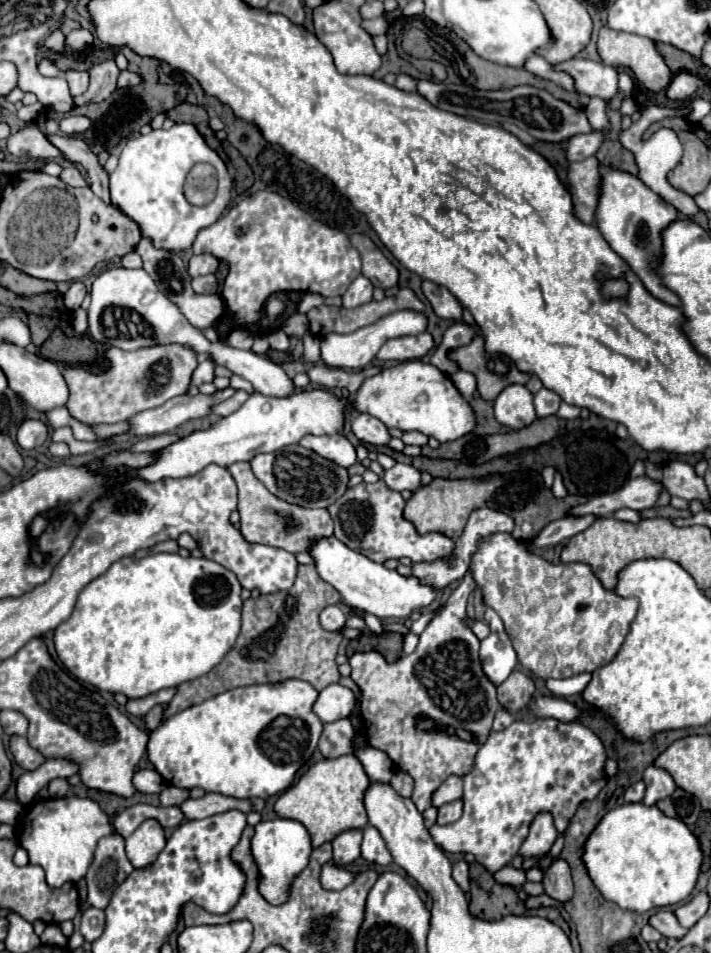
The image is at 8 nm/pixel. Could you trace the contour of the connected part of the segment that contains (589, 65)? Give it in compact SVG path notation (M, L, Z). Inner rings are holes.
M571 58L563 64L557 64L559 70L567 70L579 94L599 96L603 100L611 100L619 94L617 70L603 62L591 62L585 58Z

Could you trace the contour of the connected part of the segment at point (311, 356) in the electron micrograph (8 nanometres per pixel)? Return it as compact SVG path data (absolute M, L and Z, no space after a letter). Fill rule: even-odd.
M307 332L303 336L303 344L305 344L305 362L311 362L311 364L317 364L321 358L319 358L319 338L315 338L311 332Z

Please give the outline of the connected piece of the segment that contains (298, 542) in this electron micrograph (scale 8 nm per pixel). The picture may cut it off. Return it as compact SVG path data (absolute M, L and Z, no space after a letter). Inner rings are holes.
M235 462L227 468L239 488L239 514L241 532L247 542L259 542L275 548L283 548L291 554L307 552L309 544L321 536L333 536L333 520L327 510L309 510L275 498L253 474L249 462Z

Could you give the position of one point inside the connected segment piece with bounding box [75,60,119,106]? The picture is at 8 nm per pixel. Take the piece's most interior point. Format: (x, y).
(105, 74)

